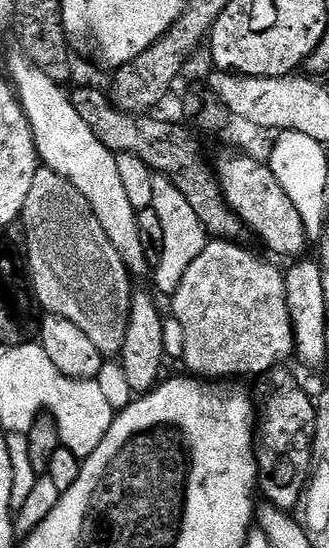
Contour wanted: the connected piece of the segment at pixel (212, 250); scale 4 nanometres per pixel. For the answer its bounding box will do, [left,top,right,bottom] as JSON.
[169,238,296,381]

